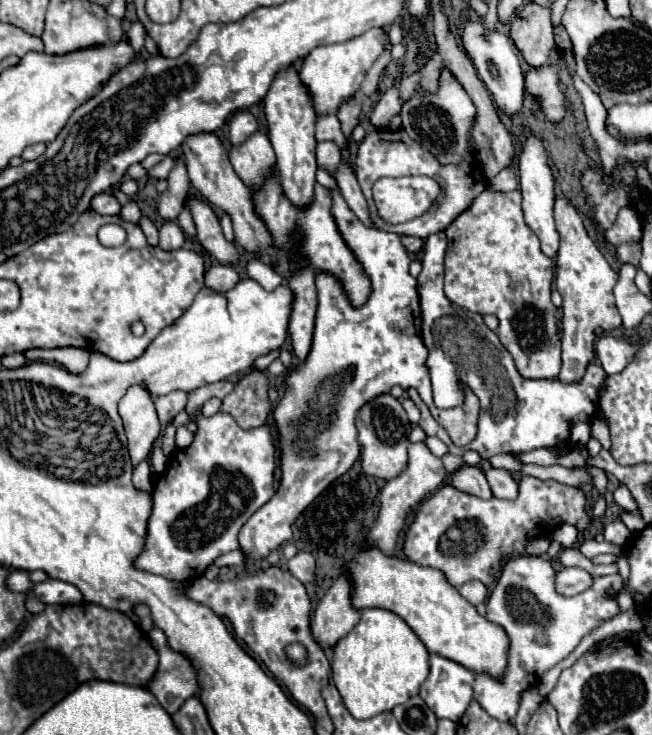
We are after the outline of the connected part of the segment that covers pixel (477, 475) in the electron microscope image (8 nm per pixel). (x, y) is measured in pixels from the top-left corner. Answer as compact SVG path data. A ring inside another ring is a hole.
M464 465L460 467L454 475L452 475L452 485L464 493L470 493L470 495L476 495L476 497L482 497L482 499L490 499L492 497L492 491L488 487L488 481L482 473L480 467L470 467L470 465Z

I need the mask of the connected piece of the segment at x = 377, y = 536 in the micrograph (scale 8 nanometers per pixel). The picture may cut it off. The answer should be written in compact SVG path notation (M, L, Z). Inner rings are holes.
M410 443L408 455L410 455L410 459L408 459L406 471L400 477L388 481L384 485L384 489L380 491L380 513L378 513L378 519L376 519L374 527L364 535L364 541L368 545L378 547L384 555L394 555L396 543L398 543L398 535L400 535L400 531L404 527L404 521L406 521L408 513L420 501L424 501L432 491L436 491L436 487L446 477L446 469L444 469L442 461L436 455L432 455L430 449L424 443Z

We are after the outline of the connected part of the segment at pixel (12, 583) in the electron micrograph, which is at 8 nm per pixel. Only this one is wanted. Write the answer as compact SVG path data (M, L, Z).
M10 571L10 575L6 577L6 587L10 591L24 593L26 589L32 587L32 583L30 583L30 579L26 579L26 575L28 575L26 571Z

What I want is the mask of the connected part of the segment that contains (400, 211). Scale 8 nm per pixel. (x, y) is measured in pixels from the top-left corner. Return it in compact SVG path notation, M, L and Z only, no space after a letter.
M426 175L382 177L372 187L378 215L390 225L406 223L424 215L438 195L440 185Z

